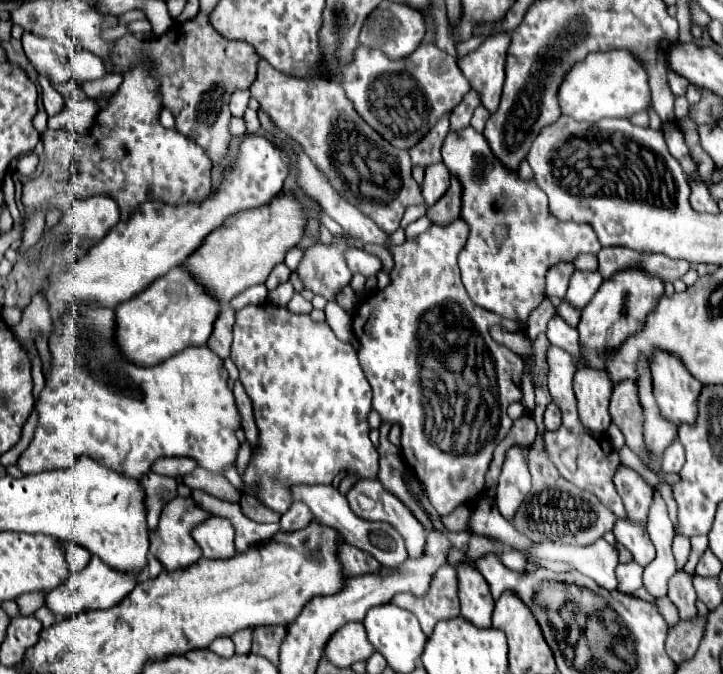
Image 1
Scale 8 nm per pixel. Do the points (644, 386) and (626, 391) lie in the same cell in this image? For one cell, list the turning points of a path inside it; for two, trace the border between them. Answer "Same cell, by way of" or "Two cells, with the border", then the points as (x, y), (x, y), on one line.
Two cells, with the border (636, 382), (640, 403), (643, 405), (644, 410), (645, 440), (647, 441), (648, 447), (651, 447), (654, 450), (654, 453), (657, 453), (658, 457)

